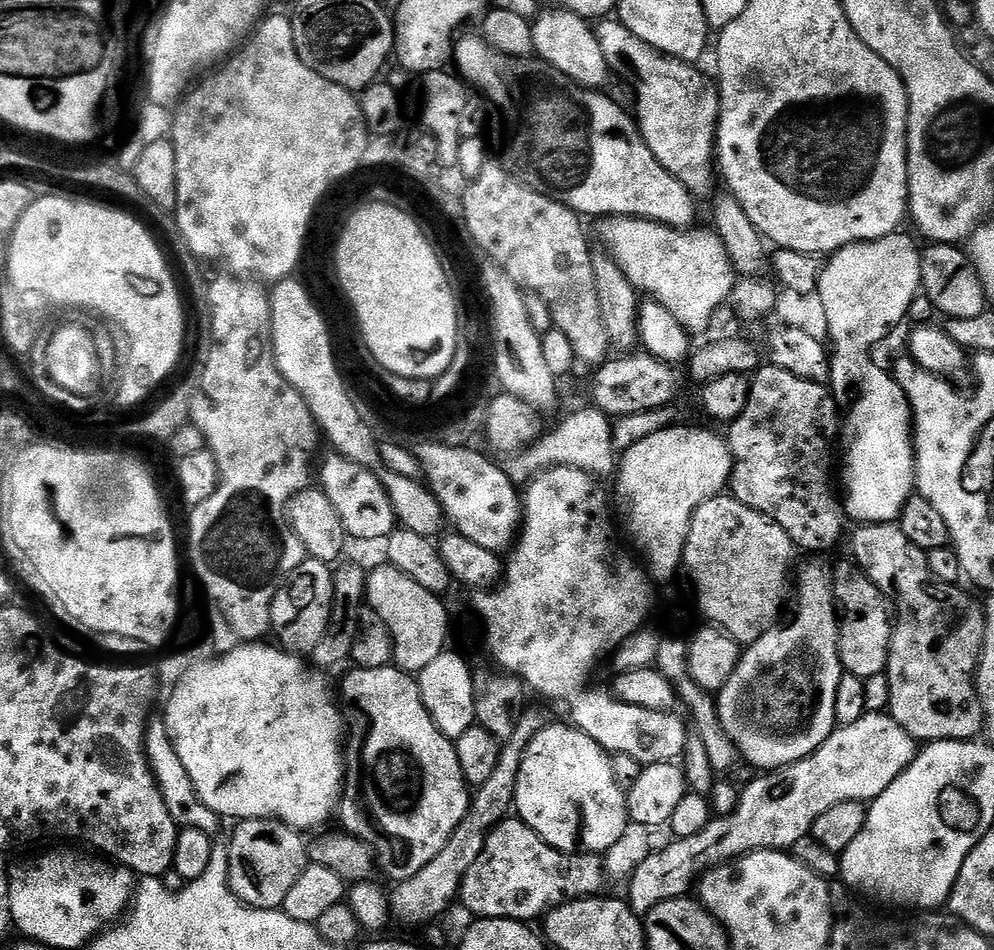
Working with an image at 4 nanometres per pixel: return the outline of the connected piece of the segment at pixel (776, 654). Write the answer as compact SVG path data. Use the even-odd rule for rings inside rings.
M808 564L800 572L800 585L796 588L796 613L793 614L792 621L785 628L783 626L771 628L769 632L762 634L762 638L758 638L758 642L747 645L743 649L734 674L730 674L730 678L720 687L720 691L716 696L716 709L718 710L720 725L722 730L726 730L726 738L730 738L730 742L737 750L739 759L745 765L751 766L756 770L775 770L798 762L810 755L814 750L818 750L818 746L822 746L822 742L826 742L826 738L830 738L830 734L838 727L836 715L834 714L834 698L838 694L838 682L841 675L840 621L838 619L836 597L832 595L830 572L827 567L824 569L820 564Z

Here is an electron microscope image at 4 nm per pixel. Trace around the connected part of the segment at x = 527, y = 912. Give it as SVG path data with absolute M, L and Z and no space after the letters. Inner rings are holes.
M505 818L493 828L492 833L488 835L486 846L482 850L482 854L478 858L478 862L474 862L474 866L470 866L470 870L466 874L466 878L460 887L460 894L458 897L459 903L465 904L470 911L473 912L472 916L476 918L484 917L486 919L510 919L523 922L539 921L541 918L548 915L554 908L561 908L563 904L569 904L572 900L584 900L588 896L601 895L605 890L604 888L604 864L599 855L596 854L573 854L570 852L560 852L557 848L552 848L541 836L538 835L533 828L526 826L523 820L519 818Z

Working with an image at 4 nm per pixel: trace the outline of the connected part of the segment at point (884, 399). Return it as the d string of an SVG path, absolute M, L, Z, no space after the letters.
M895 232L890 235L882 237L882 239L860 241L856 244L848 244L839 251L833 253L829 257L830 262L825 263L821 269L821 273L817 279L817 293L822 298L822 303L826 309L828 324L829 324L829 341L830 353L829 360L831 362L831 374L829 376L829 389L832 396L835 398L837 405L844 406L844 404L853 404L850 412L842 420L841 437L846 442L846 452L844 454L844 468L842 470L842 478L844 480L844 496L842 495L842 504L845 515L856 524L884 524L893 523L900 517L900 512L904 509L905 502L914 494L916 488L916 452L913 444L913 414L910 409L905 392L895 380L895 377L887 372L869 355L872 348L884 341L894 330L894 328L905 318L908 310L911 308L916 294L922 288L921 282L921 249L917 247L915 242L903 232Z

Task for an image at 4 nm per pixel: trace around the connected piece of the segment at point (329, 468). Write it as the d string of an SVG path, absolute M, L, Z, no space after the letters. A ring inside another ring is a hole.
M339 454L331 455L325 458L321 468L319 465L318 480L320 476L320 482L318 484L325 496L330 498L334 508L338 510L338 516L342 520L342 526L347 535L354 539L391 536L397 531L398 521L392 500L388 496L388 491L384 489L383 479L371 468L348 460Z

